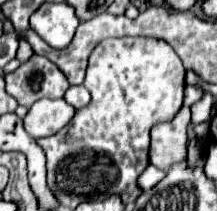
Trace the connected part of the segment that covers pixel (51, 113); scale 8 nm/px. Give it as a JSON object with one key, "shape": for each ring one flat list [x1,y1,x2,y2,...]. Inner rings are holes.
{"shape":[[40,100,28,110,24,118,24,128,32,138,52,136,62,130,74,116,74,106,66,100]]}

